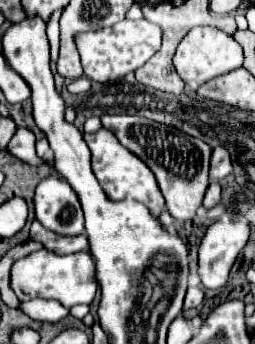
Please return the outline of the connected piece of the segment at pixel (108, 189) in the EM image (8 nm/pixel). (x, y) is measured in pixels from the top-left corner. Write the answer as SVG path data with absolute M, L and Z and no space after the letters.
M100 128L98 132L94 134L84 134L84 140L92 152L92 170L94 170L94 176L98 178L102 190L106 192L108 198L112 200L124 200L124 198L134 198L142 204L146 204L150 208L152 214L160 214L160 210L164 208L164 198L158 190L158 184L156 184L156 178L154 174L150 172L150 168L138 158L134 156L130 150L126 150L118 138L108 132L106 128Z

